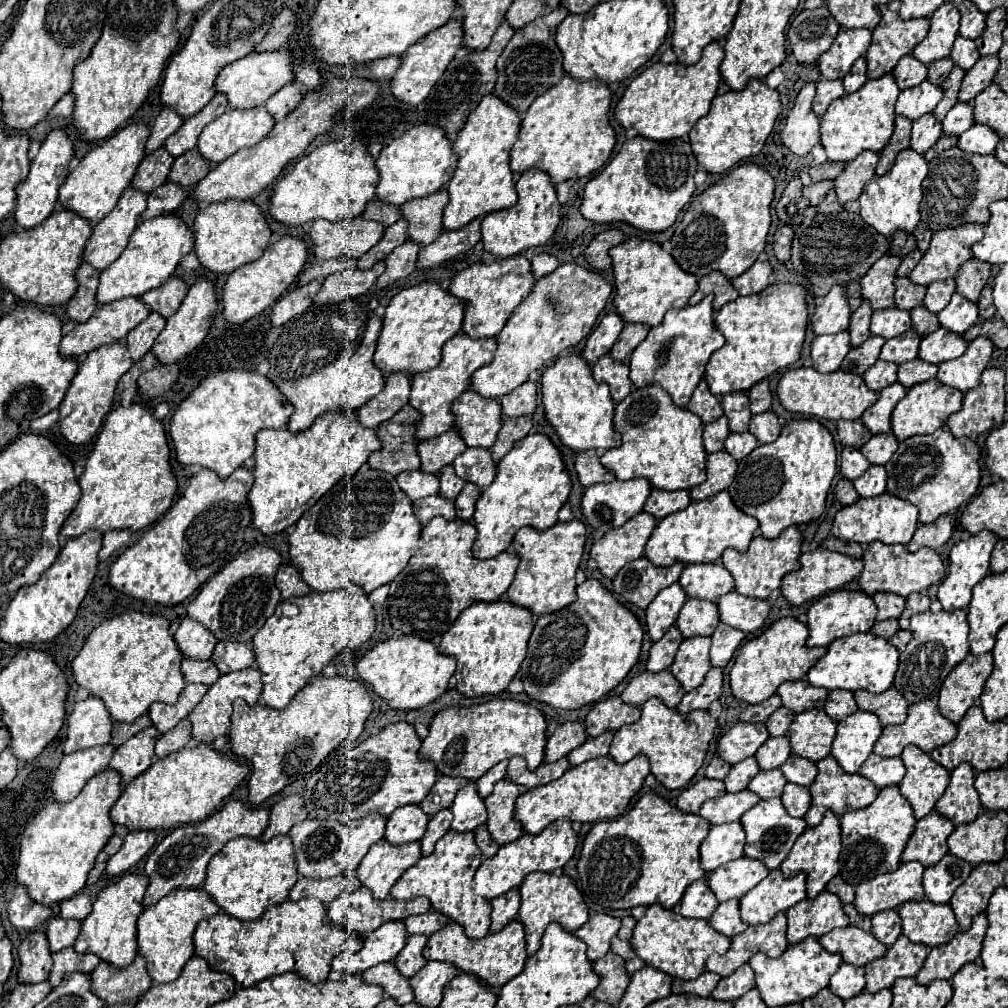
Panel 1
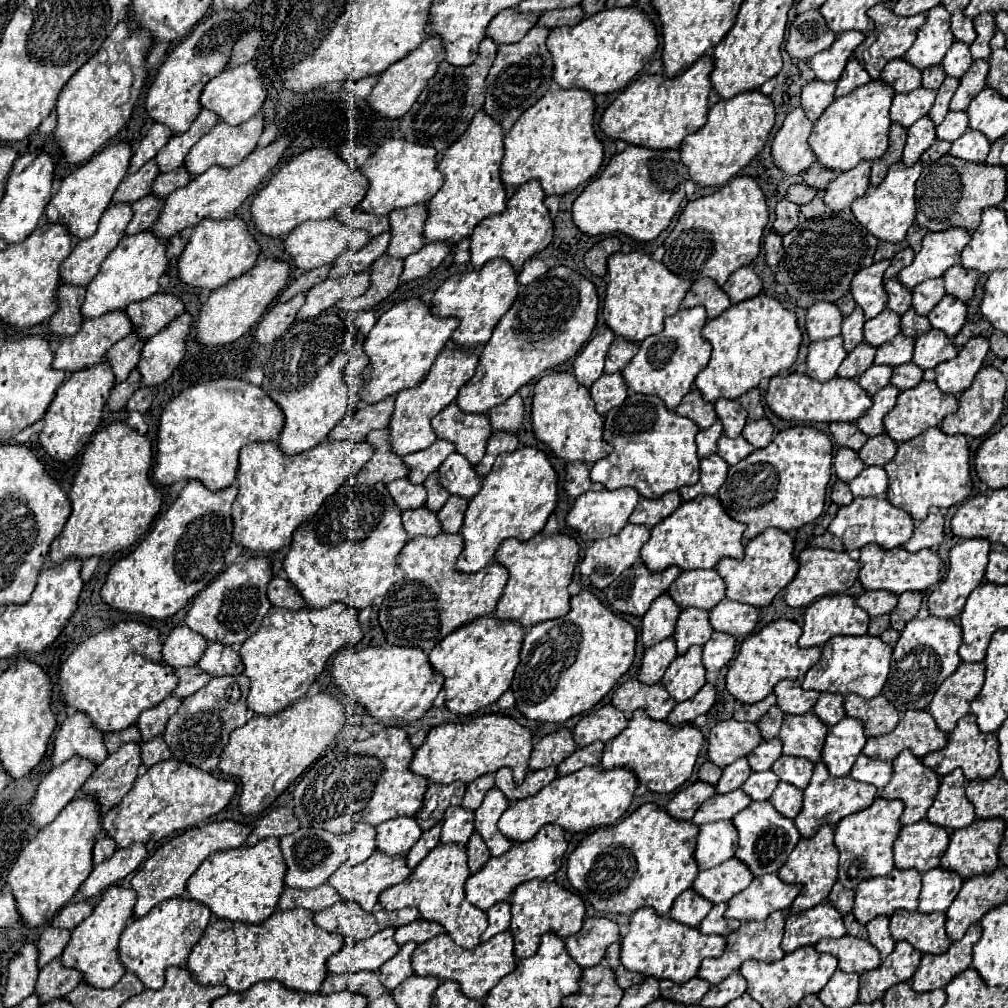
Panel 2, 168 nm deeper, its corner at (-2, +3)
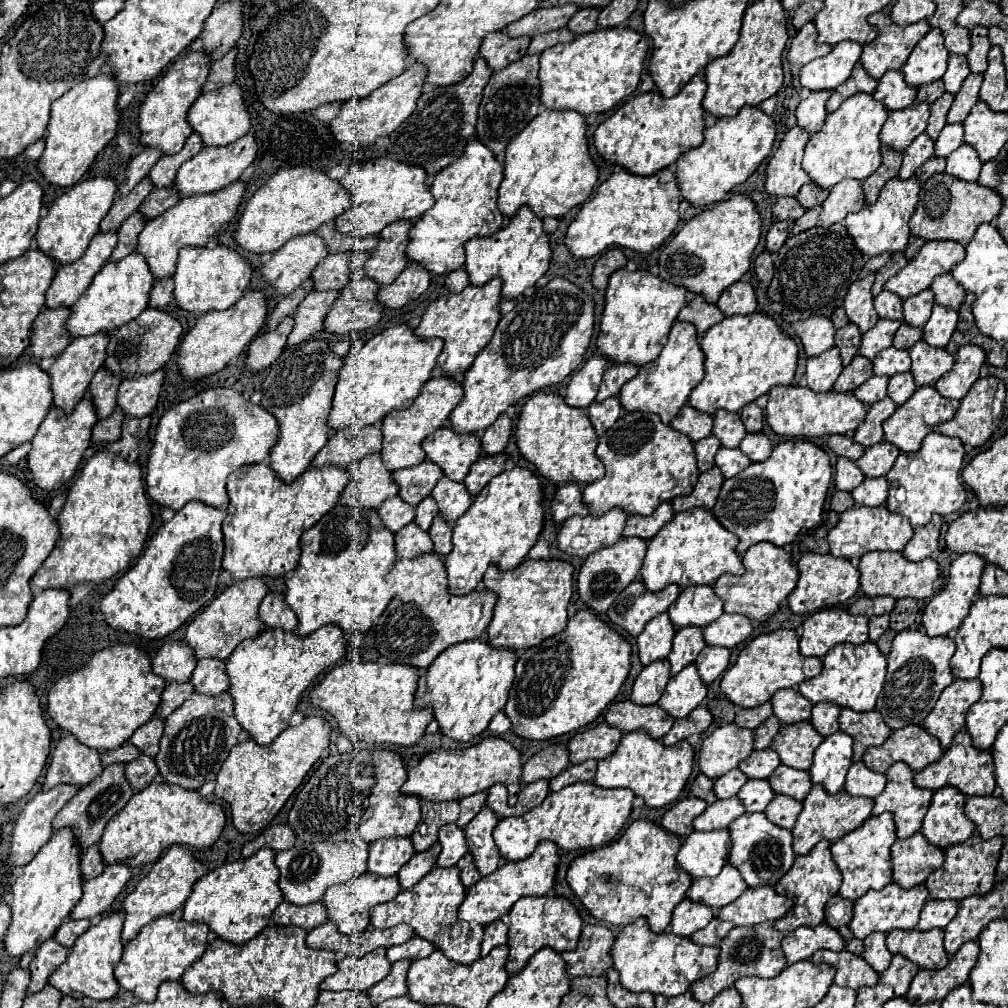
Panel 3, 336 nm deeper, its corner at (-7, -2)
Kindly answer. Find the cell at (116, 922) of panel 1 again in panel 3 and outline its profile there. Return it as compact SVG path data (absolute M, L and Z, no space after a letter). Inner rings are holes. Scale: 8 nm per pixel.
M117 910L117 912L105 914L99 924L83 932L79 940L73 944L67 960L51 974L49 984L53 984L63 994L87 996L93 1000L113 998L119 992L119 984L117 984L117 978L113 976L113 968L121 960L121 952L123 952L123 942L121 942L123 920L125 920L125 912Z

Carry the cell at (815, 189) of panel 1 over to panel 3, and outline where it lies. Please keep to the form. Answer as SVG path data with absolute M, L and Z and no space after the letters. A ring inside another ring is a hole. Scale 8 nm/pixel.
M787 196L787 198L779 198L777 204L773 206L773 214L777 220L793 220L803 216L805 208L801 208L801 204L797 204L795 196Z

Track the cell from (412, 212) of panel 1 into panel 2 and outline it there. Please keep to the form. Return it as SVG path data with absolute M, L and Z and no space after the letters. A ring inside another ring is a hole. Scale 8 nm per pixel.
M412 205L396 209L390 213L390 245L386 249L388 257L406 259L424 245L420 229L424 229L426 205Z

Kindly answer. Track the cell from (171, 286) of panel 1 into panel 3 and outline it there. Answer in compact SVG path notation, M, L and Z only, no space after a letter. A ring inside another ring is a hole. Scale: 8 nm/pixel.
M147 308L145 312L141 312L141 316L137 316L137 320L131 320L129 324L125 324L125 328L119 328L111 334L111 342L107 346L107 360L103 366L115 374L121 374L123 378L133 376L135 372L155 372L173 356L175 348L179 346L181 334L183 326L177 318L169 316L165 310Z

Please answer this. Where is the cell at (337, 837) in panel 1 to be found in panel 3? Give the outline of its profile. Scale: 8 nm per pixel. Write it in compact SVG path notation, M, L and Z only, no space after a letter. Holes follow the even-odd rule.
M345 840L345 842L337 842L337 844L325 844L325 842L297 842L293 848L285 850L285 852L277 852L277 868L281 870L279 876L279 888L285 896L287 902L291 904L311 904L323 898L325 890L333 884L339 882L347 882L359 874L365 872L365 864L369 858L369 844L365 844L365 840L353 842L353 840Z

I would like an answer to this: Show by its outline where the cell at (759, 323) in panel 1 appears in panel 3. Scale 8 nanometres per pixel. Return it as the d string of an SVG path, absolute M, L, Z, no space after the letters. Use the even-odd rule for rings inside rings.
M765 312L723 318L723 322L705 332L701 348L705 352L705 378L693 388L689 404L707 414L715 414L719 408L739 412L745 404L769 392L773 386L789 386L799 358L795 340L791 340Z

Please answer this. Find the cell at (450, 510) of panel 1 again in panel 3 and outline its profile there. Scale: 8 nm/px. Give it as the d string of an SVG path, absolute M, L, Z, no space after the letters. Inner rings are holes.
M415 522L401 528L401 532L395 534L397 544L397 558L413 558L421 552L433 552L433 540L429 532L421 530Z

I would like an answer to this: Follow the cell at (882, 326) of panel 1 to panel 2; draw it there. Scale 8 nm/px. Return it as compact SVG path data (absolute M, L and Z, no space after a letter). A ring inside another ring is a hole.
M884 309L880 315L864 323L864 341L872 347L880 347L900 333L900 315Z

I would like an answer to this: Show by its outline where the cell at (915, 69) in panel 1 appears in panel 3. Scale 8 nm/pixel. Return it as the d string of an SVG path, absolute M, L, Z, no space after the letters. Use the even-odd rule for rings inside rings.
M889 70L879 80L879 86L873 94L875 100L883 102L889 110L899 110L915 102L917 88L905 82L905 76L901 70Z

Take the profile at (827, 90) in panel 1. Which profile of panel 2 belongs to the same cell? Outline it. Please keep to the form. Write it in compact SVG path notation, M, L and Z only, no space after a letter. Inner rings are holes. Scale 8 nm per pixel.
M810 81L802 93L800 93L800 107L804 109L806 117L814 123L824 109L834 101L836 83L824 83L824 81Z

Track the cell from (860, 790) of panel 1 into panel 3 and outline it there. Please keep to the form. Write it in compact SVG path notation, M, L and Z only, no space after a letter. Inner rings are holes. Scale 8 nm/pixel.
M813 786L803 802L803 810L797 818L797 824L791 830L795 854L807 854L823 838L829 842L839 840L847 832L859 828L859 824L863 824L871 816L871 810L873 810L873 800L865 800L861 796L849 796L849 792L845 790L837 794L829 794L821 786Z

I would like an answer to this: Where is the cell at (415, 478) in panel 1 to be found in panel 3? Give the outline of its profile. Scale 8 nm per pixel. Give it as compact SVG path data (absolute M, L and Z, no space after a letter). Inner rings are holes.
M391 496L389 500L385 500L379 508L379 514L381 514L381 520L383 524L397 532L399 528L403 528L405 524L413 522L415 520L415 506L411 504L405 504L399 496Z

